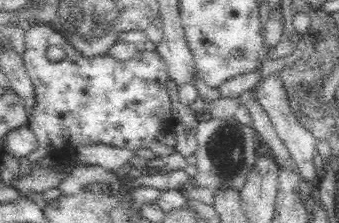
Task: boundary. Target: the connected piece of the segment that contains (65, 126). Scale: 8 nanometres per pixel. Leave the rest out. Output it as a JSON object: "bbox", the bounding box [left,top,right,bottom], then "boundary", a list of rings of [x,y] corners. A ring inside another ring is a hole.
{"bbox":[22,17,176,165],"boundary":[[[34,17],[25,31],[25,51],[22,59],[36,92],[36,105],[28,126],[37,137],[38,145],[28,154],[30,165],[38,163],[42,157],[54,151],[68,151],[88,143],[103,143],[136,151],[151,147],[160,133],[174,131],[176,119],[166,92],[167,67],[157,50],[148,51],[140,48],[133,59],[122,62],[106,53],[86,58],[75,50],[65,35],[61,35],[56,25],[49,23],[49,20]],[[53,45],[62,47],[65,51],[64,60],[53,62],[49,59],[46,50]]]}

